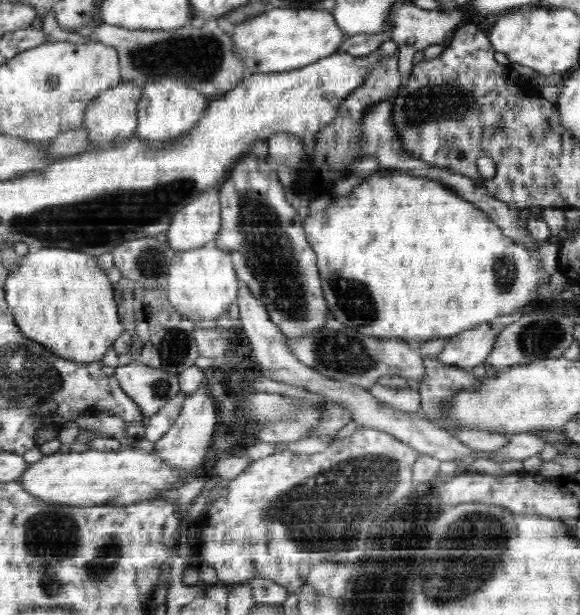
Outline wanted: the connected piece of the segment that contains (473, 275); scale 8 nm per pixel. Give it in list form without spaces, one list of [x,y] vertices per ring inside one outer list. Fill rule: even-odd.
[[[409,174],[392,175],[392,177],[374,177],[372,175],[356,185],[346,197],[332,198],[329,194],[324,193],[310,196],[309,202],[308,217],[304,219],[303,230],[308,244],[317,256],[321,288],[327,309],[339,323],[355,329],[362,335],[394,337],[411,343],[422,343],[426,340],[436,341],[443,338],[450,340],[460,332],[493,321],[495,317],[511,315],[523,305],[528,305],[538,298],[540,281],[546,277],[552,277],[552,275],[542,275],[544,267],[542,267],[542,263],[538,263],[538,251],[530,253],[529,249],[521,247],[504,235],[501,227],[495,225],[488,215],[484,214],[484,211],[464,200],[462,196],[452,190],[452,187],[444,186],[440,182],[426,179],[426,177]]]

